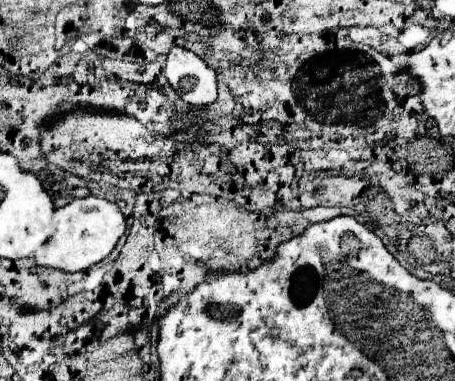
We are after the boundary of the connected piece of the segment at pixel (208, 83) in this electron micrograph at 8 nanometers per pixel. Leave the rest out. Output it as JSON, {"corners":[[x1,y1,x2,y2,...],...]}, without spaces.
{"corners":[[173,47,169,51,165,75,177,95,195,107,211,105,217,99,215,71,185,47]]}

